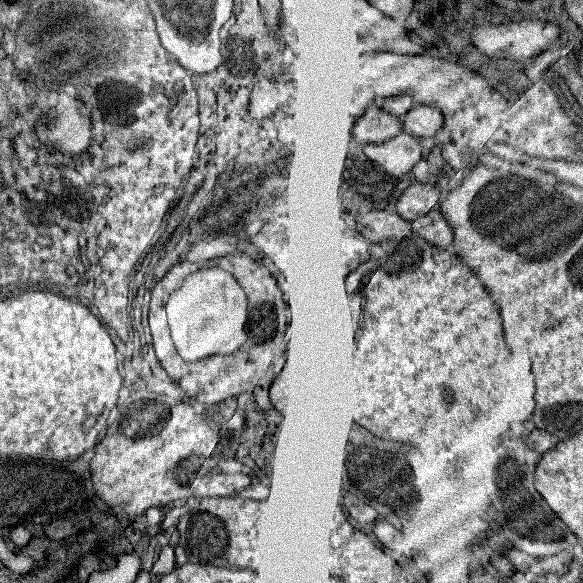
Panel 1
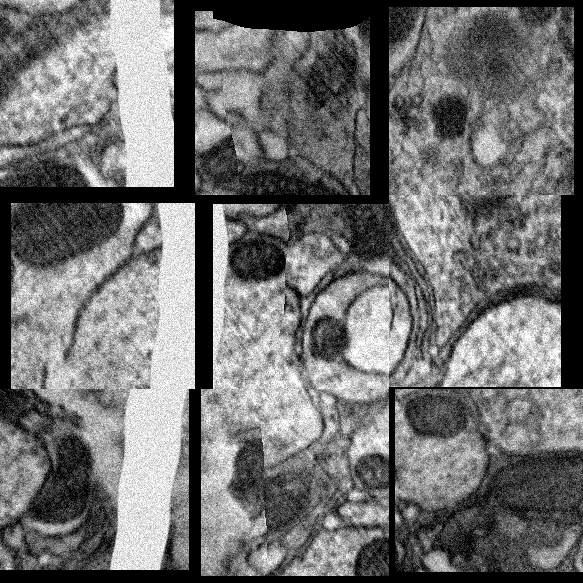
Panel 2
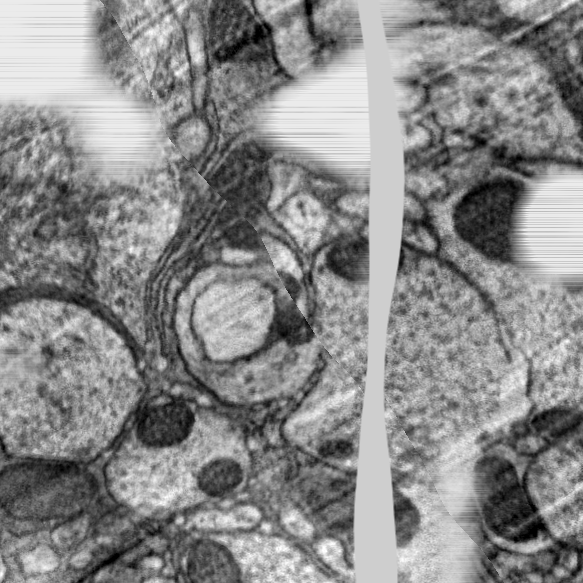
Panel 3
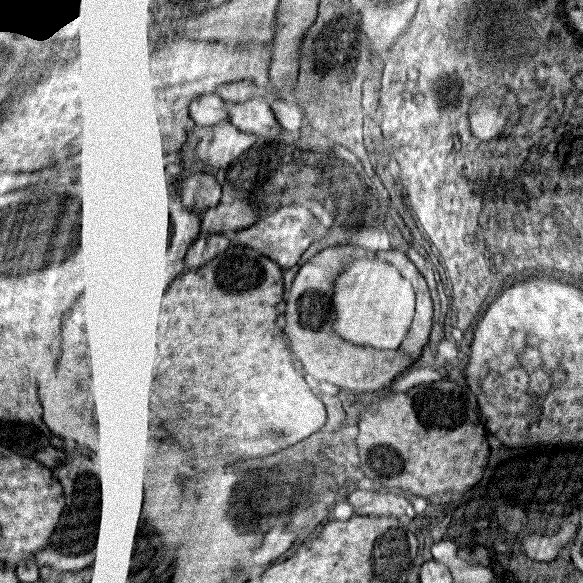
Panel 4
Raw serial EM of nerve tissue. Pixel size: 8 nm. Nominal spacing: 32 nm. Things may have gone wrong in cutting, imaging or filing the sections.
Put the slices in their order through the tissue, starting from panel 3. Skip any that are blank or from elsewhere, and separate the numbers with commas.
3, 4, 2, 1

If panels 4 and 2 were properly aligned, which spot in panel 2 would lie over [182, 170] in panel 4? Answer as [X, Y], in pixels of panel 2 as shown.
[102, 139]

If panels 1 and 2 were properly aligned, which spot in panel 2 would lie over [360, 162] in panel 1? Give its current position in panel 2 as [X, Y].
[246, 178]

